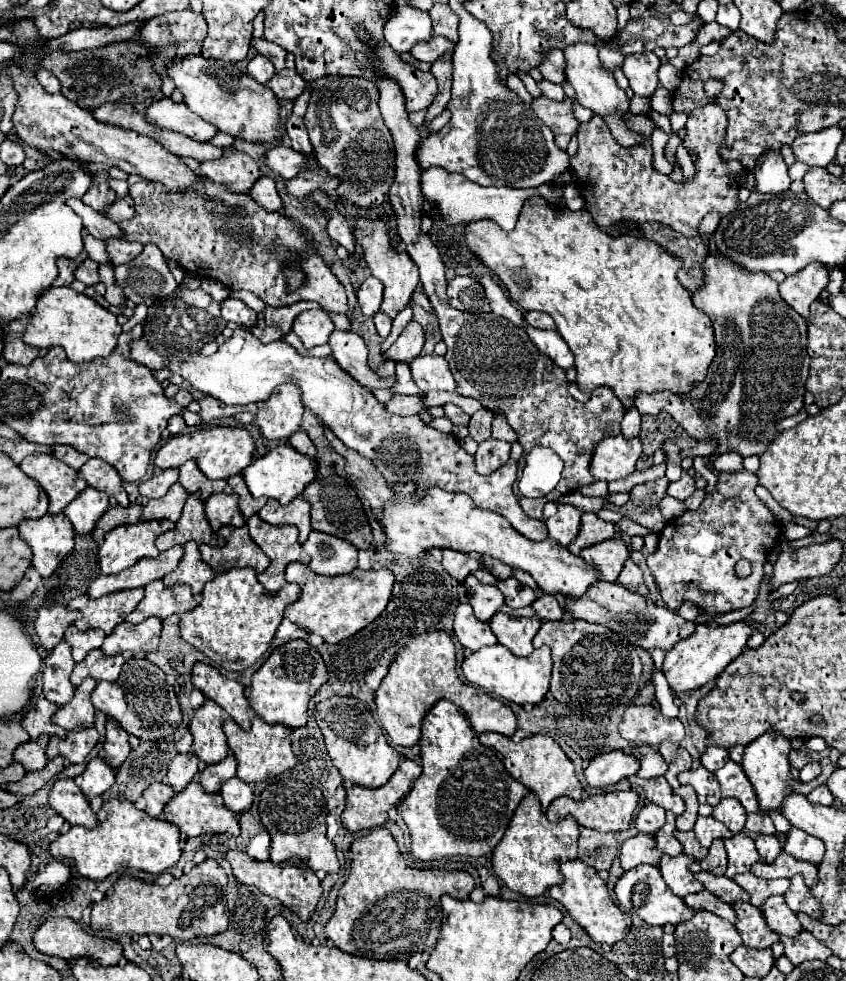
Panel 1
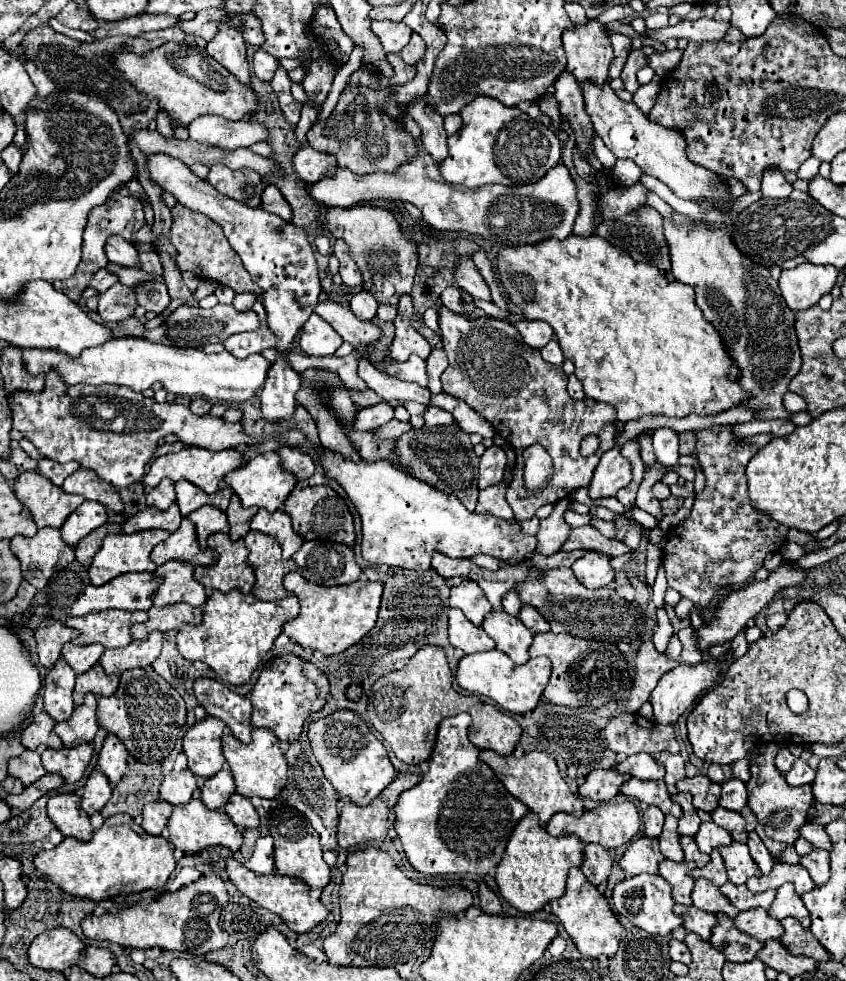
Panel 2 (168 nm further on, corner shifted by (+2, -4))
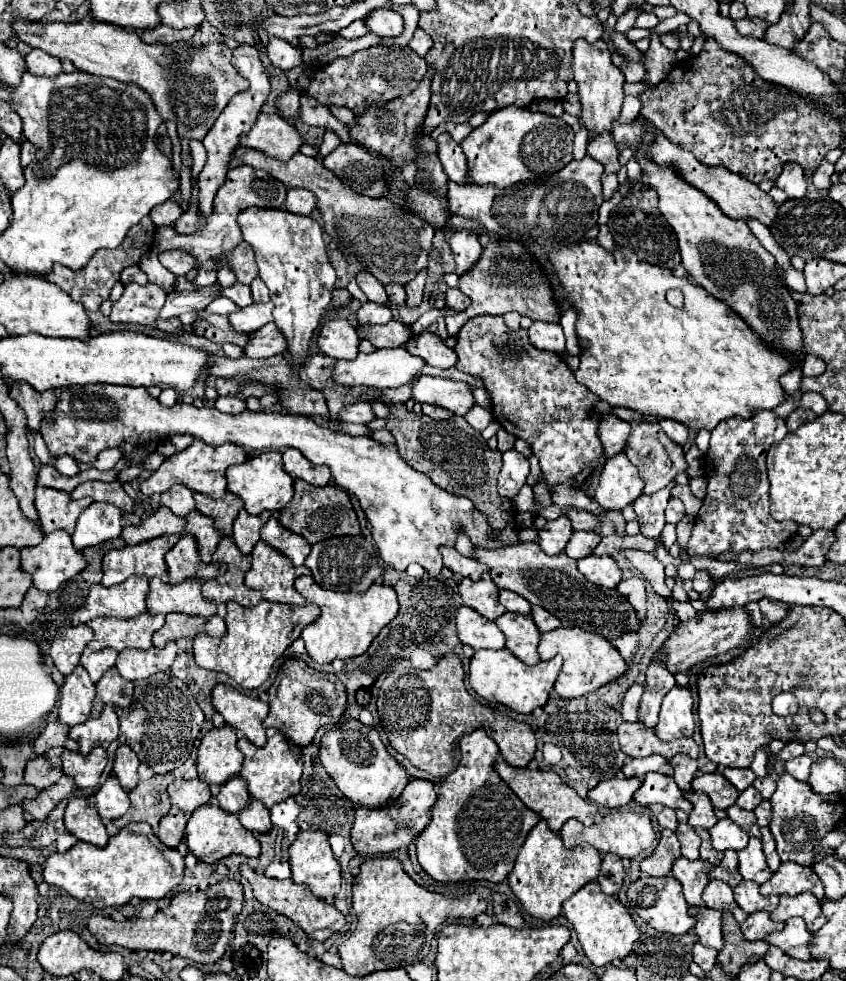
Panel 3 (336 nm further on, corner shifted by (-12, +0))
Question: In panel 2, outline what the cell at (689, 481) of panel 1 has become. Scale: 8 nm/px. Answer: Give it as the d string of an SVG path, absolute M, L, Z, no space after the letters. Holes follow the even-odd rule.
M669 496L667 500L661 502L661 510L663 510L663 516L669 516L669 514L675 514L683 504L683 498L679 496Z

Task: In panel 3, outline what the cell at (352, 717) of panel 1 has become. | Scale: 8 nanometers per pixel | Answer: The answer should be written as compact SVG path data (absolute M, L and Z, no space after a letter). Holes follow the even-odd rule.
M345 720L335 730L325 732L321 738L319 754L327 774L331 774L339 790L343 790L343 794L355 806L385 806L395 800L409 782L405 766L387 752L385 744L379 738L379 732L373 726L361 724L359 720Z

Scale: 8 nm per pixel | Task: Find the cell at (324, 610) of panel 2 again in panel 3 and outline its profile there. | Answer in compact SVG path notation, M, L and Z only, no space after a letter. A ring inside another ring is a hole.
M299 576L295 580L295 588L309 602L319 604L321 608L321 616L301 632L309 656L319 664L333 662L335 658L345 660L363 654L373 638L381 632L381 628L387 626L397 614L397 594L387 584L375 582L365 592L331 592L313 582L311 576Z

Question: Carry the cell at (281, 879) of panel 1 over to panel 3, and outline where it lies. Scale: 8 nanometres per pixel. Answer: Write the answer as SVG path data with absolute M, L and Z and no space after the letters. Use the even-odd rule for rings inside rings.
M241 864L241 866L239 866L239 872L247 878L247 882L249 882L251 888L253 888L253 896L255 896L261 904L265 904L265 906L273 908L275 912L279 912L279 914L291 918L291 920L293 920L299 928L303 928L313 940L323 942L323 940L327 940L331 934L335 934L337 930L343 928L345 916L343 916L337 908L329 906L325 900L319 900L305 884L295 884L291 878L287 878L287 880L267 878L265 874L255 872L255 870L249 868L247 864Z

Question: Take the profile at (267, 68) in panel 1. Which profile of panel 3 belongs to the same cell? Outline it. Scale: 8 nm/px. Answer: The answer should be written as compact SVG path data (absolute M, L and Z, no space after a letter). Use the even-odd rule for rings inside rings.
M271 38L269 44L267 44L267 56L271 60L271 64L275 68L281 68L281 70L291 70L299 64L303 64L301 60L301 50L291 46L289 42L281 40L281 38Z

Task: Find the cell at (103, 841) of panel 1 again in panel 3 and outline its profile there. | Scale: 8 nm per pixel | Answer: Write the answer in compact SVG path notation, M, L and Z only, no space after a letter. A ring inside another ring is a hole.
M133 824L123 826L119 830L119 834L109 838L109 844L99 848L99 846L91 846L87 842L77 842L73 848L69 848L67 852L53 852L47 862L45 862L45 870L43 870L43 878L47 884L59 886L63 888L67 894L71 894L73 898L79 898L81 902L89 902L97 908L105 908L105 906L121 906L127 904L131 898L141 898L141 900L159 900L163 896L167 896L175 886L181 884L183 880L183 872L185 872L185 858L177 848L169 848L169 846L161 846L157 844L151 836L139 834L139 824L137 828Z

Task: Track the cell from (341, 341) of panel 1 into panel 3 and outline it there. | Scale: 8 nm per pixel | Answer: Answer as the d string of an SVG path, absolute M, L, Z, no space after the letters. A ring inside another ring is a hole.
M419 376L413 384L411 394L421 404L423 402L437 404L459 416L465 416L475 402L465 382L453 382L447 378L433 378L433 376Z

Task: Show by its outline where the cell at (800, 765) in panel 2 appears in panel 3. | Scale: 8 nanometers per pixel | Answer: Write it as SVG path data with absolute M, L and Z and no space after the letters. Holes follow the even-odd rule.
M803 754L799 758L793 758L793 760L787 760L785 762L785 770L787 774L791 774L793 778L801 780L801 782L807 782L809 780L809 774L811 774L811 764L813 764L813 758Z

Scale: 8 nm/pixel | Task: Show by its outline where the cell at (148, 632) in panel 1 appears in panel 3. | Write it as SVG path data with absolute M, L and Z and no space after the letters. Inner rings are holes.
M167 642L165 648L151 646L149 650L121 650L115 668L125 680L137 682L155 672L167 672L177 654L177 644Z

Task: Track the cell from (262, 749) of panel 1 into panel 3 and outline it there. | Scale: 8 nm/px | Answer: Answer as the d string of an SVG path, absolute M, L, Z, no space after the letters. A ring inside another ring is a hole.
M267 730L267 744L263 748L253 746L247 738L239 738L237 748L243 752L243 768L241 776L247 780L247 788L253 798L261 800L267 808L273 804L299 794L301 790L301 772L303 772L303 762L299 756L299 748L279 730Z

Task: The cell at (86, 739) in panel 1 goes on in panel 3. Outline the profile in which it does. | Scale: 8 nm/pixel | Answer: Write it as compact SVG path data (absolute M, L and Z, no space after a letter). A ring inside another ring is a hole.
M99 746L93 748L87 756L83 756L81 752L63 750L61 762L63 762L63 772L67 776L73 776L79 788L95 788L107 764L107 754L105 748Z

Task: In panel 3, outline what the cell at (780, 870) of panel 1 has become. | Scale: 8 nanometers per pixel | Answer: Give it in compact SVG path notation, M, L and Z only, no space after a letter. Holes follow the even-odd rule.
M783 862L779 870L761 884L763 894L801 894L801 892L813 892L819 900L825 898L823 882L809 866L797 866L795 862Z

